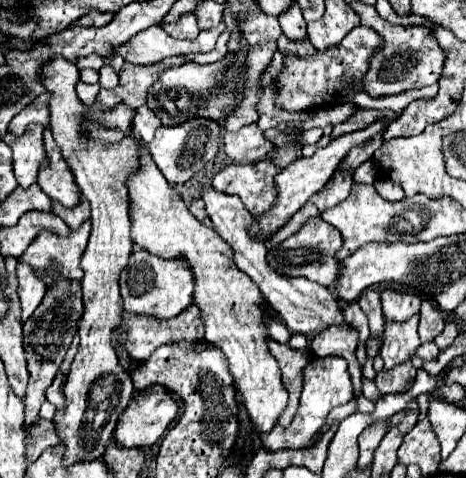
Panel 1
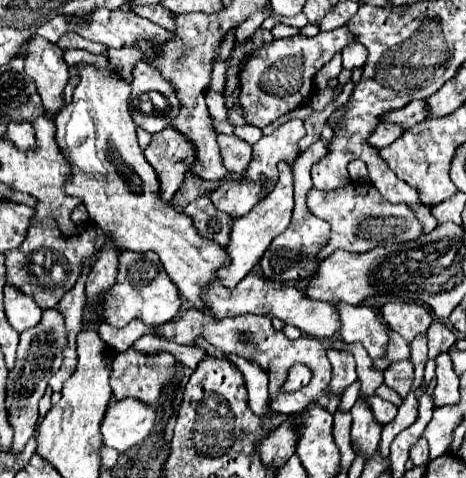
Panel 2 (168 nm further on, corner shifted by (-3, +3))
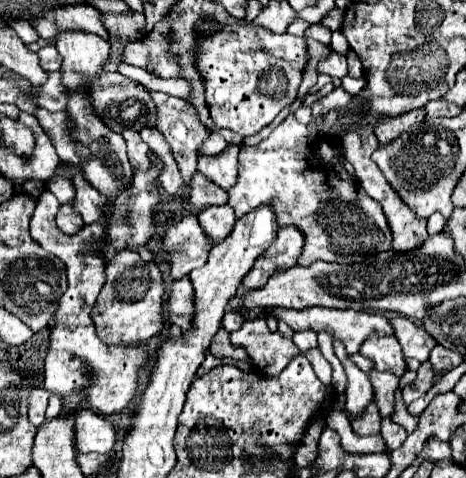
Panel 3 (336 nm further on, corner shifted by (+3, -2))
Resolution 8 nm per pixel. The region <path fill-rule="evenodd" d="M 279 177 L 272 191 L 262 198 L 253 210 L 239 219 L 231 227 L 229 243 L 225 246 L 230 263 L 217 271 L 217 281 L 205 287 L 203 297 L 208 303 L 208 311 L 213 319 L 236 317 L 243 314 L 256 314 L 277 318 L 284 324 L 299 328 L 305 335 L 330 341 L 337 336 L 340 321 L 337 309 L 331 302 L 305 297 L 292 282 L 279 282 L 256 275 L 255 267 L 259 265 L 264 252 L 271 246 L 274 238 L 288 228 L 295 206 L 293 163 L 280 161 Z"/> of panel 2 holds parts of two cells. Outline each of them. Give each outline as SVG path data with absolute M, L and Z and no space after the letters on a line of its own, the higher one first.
M280 161L278 164L279 177L272 191L262 198L253 210L239 219L235 219L231 227L229 243L225 246L230 263L217 271L217 281L224 285L225 289L231 289L242 278L254 272L259 265L264 252L271 246L274 238L282 234L288 228L295 206L293 163Z
M255 272L242 278L231 289L225 289L219 281L209 283L209 286L205 287L203 297L208 303L208 311L213 319L236 317L243 314L269 316L281 320L284 324L299 328L305 335L324 341L330 341L331 337L337 336L340 329L337 309L333 303L305 297L305 293L297 290L292 282L281 283L265 279L256 275Z

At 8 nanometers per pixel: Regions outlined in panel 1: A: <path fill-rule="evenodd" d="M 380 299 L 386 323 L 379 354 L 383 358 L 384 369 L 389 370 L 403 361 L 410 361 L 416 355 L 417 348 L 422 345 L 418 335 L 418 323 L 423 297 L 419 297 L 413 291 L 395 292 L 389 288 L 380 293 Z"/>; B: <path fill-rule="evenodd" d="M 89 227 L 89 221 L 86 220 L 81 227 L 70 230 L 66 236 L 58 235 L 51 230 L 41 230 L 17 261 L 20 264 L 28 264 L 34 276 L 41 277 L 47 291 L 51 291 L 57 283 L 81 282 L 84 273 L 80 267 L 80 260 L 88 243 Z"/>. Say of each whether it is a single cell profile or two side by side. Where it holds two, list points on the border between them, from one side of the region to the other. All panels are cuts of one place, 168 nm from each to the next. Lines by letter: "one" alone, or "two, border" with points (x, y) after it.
A: two, border (418, 315), (413, 315), (402, 323), (386, 320)
B: one

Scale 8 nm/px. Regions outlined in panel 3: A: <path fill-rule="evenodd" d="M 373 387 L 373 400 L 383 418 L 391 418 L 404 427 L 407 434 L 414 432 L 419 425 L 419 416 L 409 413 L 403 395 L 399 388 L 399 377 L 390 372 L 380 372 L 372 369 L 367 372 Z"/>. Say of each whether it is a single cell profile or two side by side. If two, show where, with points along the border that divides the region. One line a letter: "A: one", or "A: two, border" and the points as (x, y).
A: two, border (399, 389), (394, 394), (394, 409), (391, 418)

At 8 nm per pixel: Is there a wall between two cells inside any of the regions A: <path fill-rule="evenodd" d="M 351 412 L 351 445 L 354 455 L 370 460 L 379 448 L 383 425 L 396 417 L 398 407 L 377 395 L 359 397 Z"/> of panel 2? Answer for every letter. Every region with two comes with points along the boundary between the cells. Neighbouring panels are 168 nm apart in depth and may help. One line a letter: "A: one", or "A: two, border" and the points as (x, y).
A: two, border (363, 397), (363, 401), (368, 406), (371, 414), (383, 424)

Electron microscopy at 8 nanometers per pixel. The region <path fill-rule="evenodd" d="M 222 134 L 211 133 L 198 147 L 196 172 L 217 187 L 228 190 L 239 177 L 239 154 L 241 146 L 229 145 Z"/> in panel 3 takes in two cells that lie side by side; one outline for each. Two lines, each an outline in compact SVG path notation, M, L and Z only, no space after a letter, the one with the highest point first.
M211 133L210 137L205 139L202 145L198 147L198 156L213 156L222 153L222 150L229 146L229 143L223 137L222 134Z
M229 145L219 155L199 156L196 172L221 189L230 189L239 177L240 149Z

